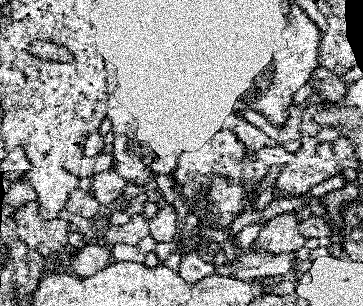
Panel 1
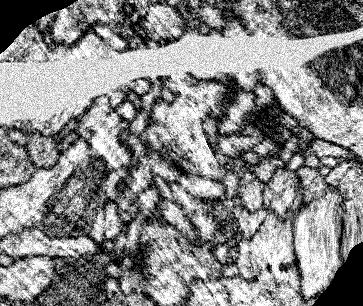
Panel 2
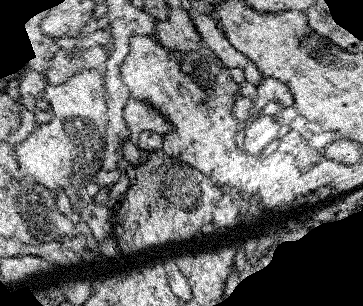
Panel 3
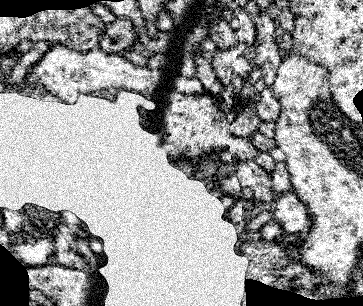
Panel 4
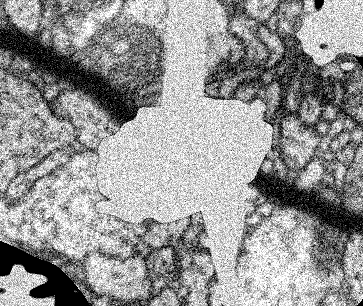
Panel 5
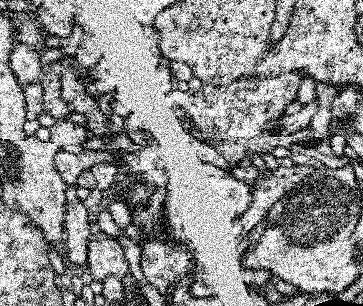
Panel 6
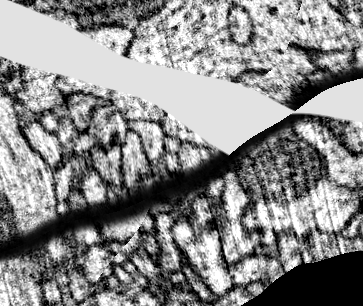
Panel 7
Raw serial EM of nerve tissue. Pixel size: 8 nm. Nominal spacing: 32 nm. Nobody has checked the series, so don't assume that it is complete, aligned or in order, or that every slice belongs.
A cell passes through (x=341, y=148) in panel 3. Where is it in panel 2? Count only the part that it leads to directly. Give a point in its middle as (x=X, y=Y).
(x=325, y=149)

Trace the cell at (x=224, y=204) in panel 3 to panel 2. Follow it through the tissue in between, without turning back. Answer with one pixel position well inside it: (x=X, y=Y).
(x=250, y=189)

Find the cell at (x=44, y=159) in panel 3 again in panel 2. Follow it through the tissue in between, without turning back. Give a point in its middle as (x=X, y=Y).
(x=68, y=200)

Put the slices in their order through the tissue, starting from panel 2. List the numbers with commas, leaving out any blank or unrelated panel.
2, 7, 4, 1, 6, 5, 3

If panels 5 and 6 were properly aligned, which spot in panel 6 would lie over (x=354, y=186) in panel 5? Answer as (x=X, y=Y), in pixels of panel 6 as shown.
(x=40, y=266)

